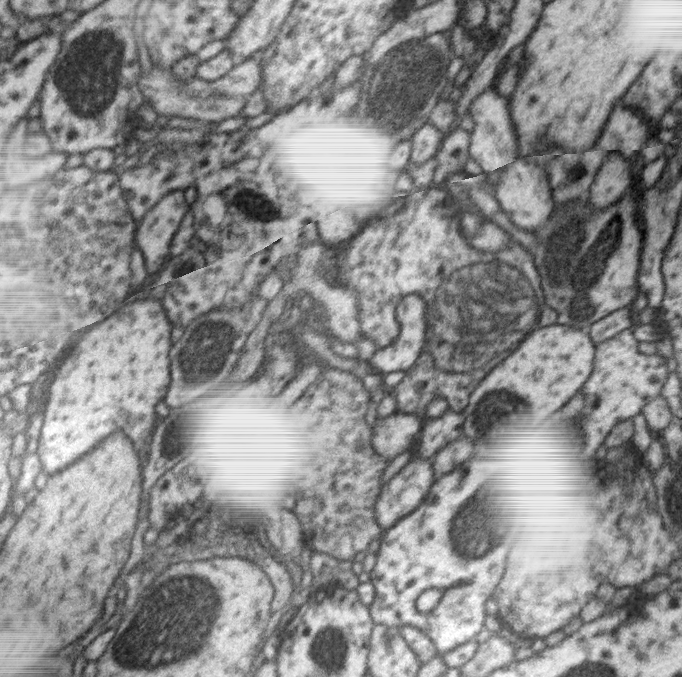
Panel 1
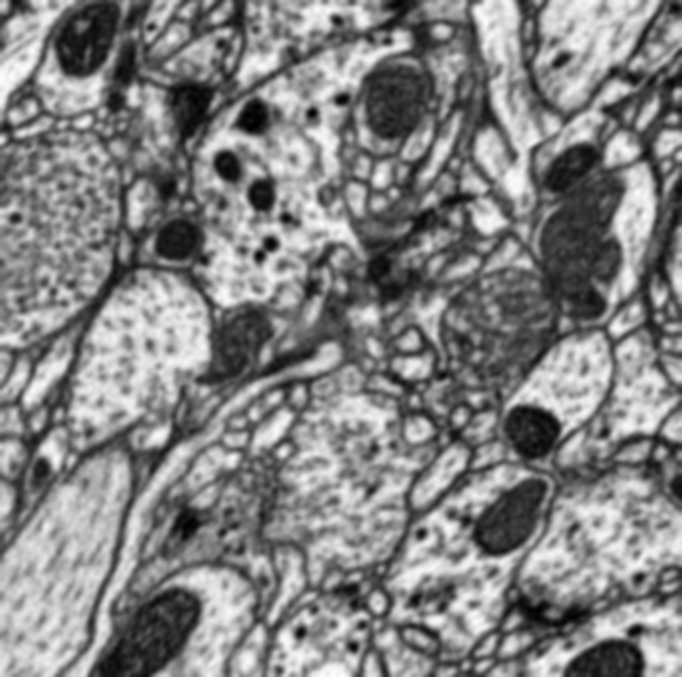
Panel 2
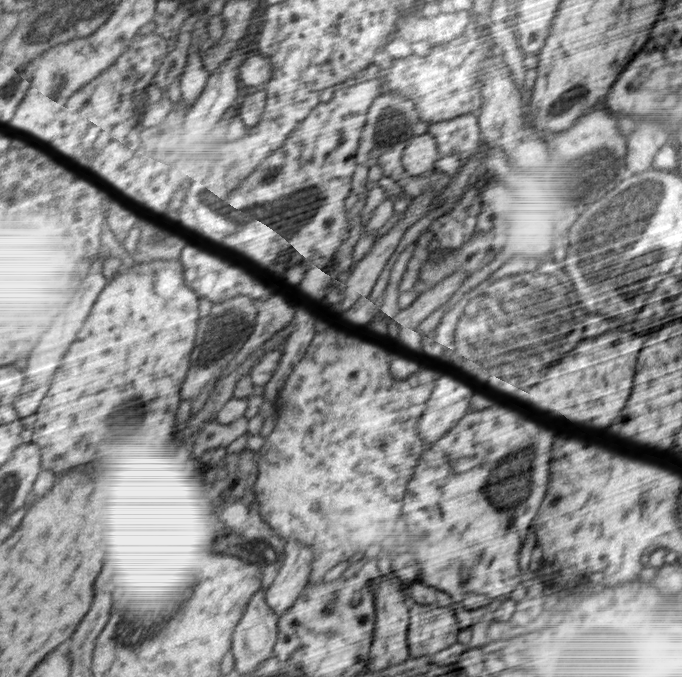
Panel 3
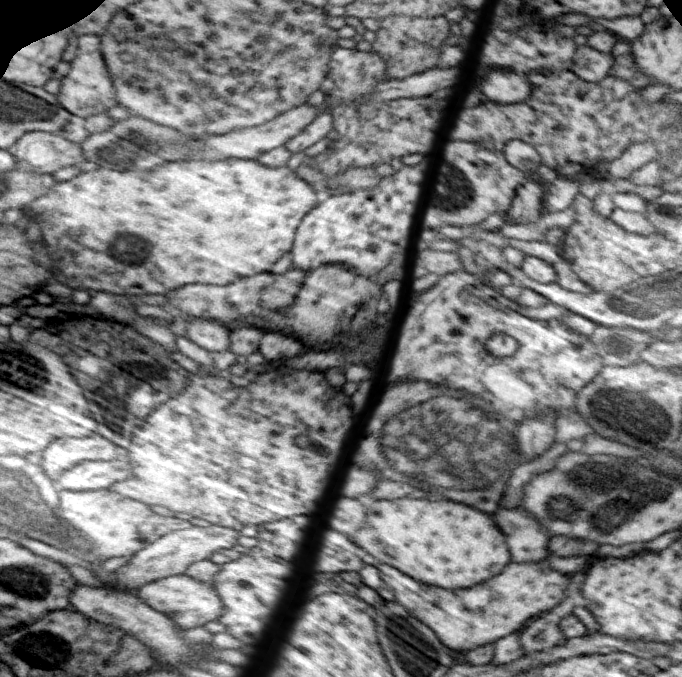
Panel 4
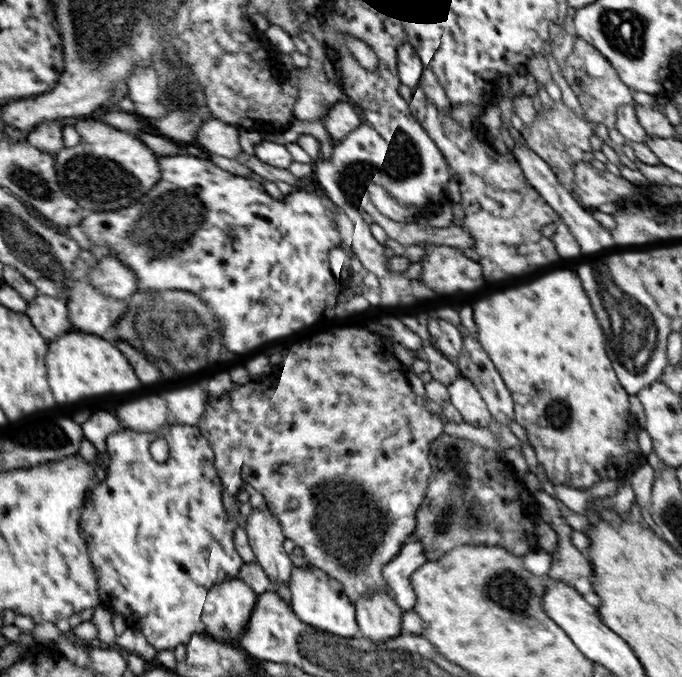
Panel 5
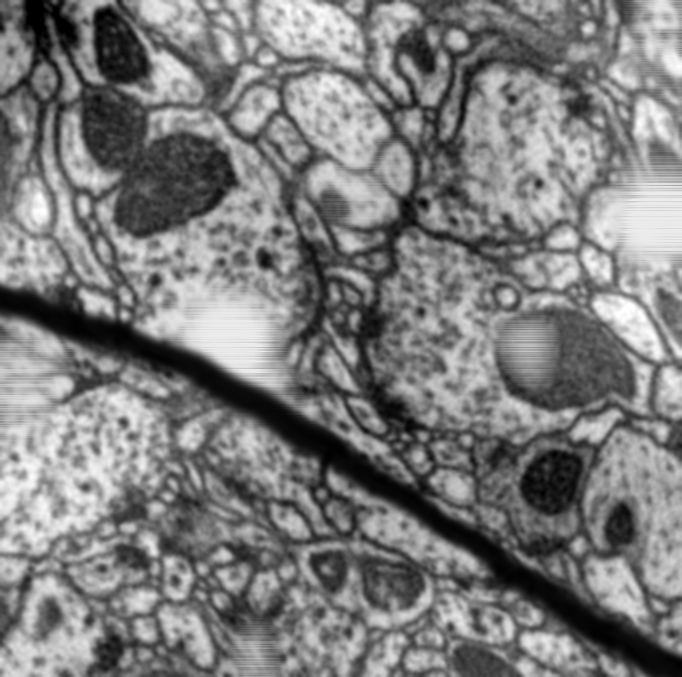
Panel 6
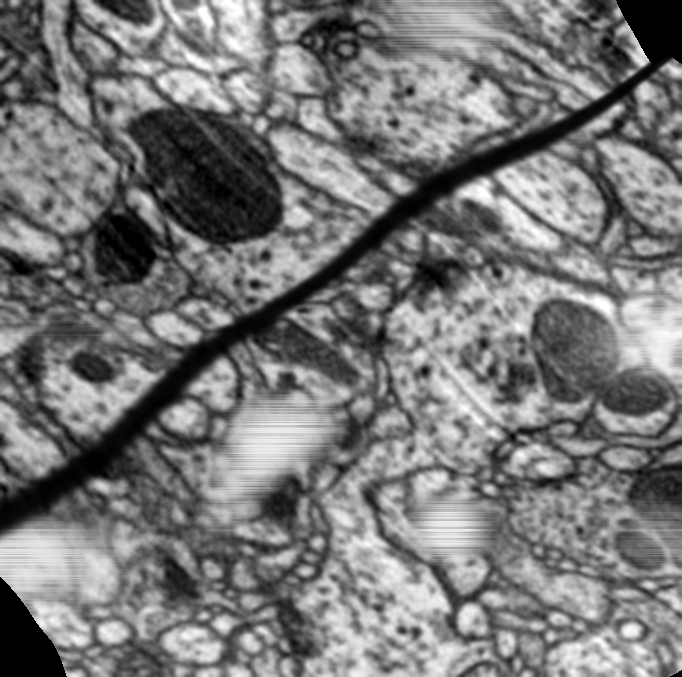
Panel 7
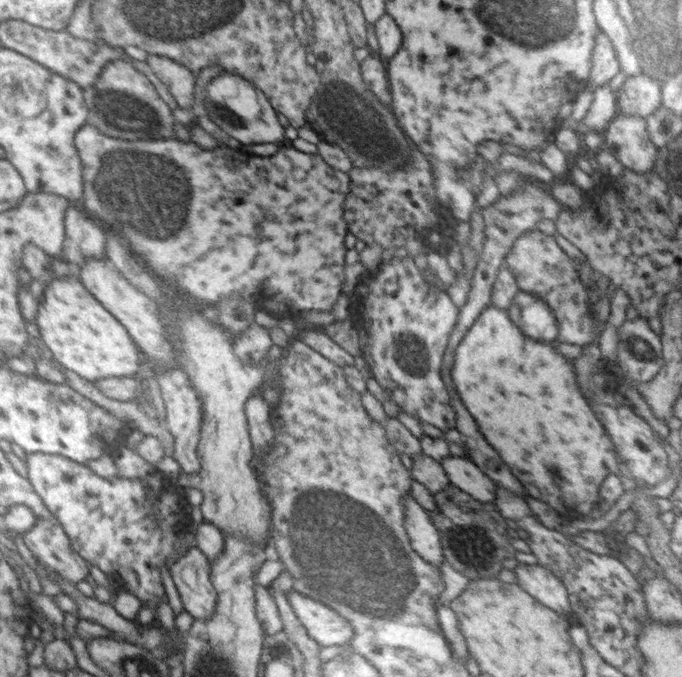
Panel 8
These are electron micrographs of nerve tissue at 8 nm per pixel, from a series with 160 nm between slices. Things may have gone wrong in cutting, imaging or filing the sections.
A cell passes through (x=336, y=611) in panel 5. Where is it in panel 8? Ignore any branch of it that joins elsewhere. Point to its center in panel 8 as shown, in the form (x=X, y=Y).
(x=329, y=629)

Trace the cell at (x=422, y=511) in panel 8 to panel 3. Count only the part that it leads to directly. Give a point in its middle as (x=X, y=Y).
(x=253, y=639)

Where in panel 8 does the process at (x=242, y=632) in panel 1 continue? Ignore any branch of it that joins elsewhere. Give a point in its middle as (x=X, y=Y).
(x=526, y=649)

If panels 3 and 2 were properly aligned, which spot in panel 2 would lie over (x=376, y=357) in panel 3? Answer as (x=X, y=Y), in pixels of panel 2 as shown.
(x=390, y=410)

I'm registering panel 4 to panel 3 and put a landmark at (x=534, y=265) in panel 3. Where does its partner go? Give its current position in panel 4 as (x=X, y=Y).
(x=514, y=424)

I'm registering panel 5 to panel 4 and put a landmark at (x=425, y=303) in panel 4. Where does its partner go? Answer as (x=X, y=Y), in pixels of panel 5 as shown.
(x=310, y=275)

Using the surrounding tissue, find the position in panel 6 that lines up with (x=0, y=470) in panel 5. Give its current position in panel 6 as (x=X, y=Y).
(x=455, y=12)

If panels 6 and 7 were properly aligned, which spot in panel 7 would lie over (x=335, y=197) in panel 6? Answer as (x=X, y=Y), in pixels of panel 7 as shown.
(x=484, y=213)

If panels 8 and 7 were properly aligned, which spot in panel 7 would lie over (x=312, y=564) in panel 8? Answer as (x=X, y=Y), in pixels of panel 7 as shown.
(x=230, y=153)

